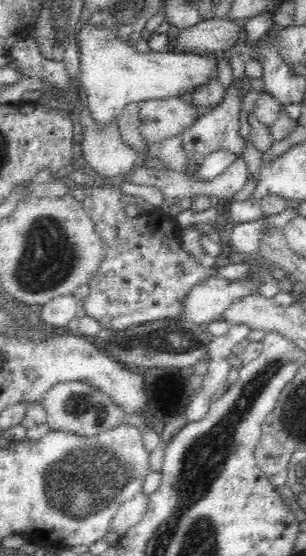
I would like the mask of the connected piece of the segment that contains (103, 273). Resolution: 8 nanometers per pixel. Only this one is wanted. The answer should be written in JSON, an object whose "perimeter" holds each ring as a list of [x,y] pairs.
{"perimeter":[[[106,183],[103,186],[91,184],[91,193],[86,195],[81,203],[105,245],[105,261],[89,281],[91,292],[85,300],[87,316],[99,321],[101,329],[127,330],[129,327],[144,325],[154,320],[181,318],[181,306],[189,291],[211,276],[205,273],[199,261],[182,249],[179,241],[180,228],[176,224],[174,212],[144,212],[138,219],[131,218],[125,213],[127,200],[129,199],[119,188]]]}

